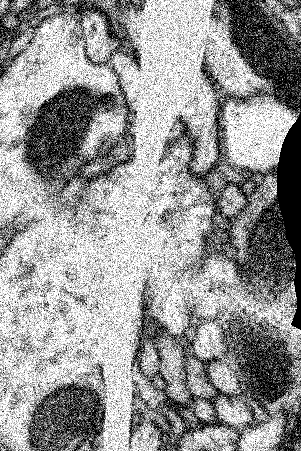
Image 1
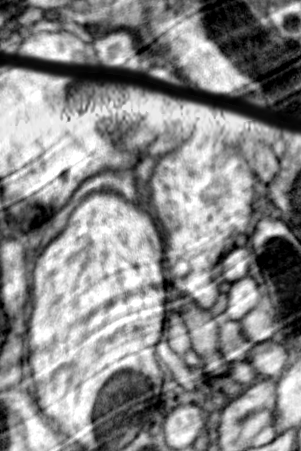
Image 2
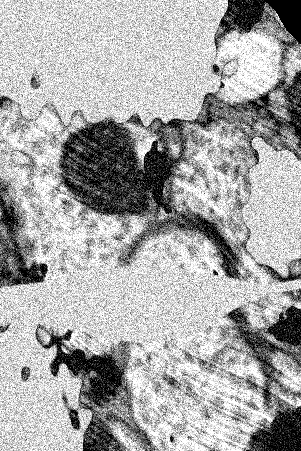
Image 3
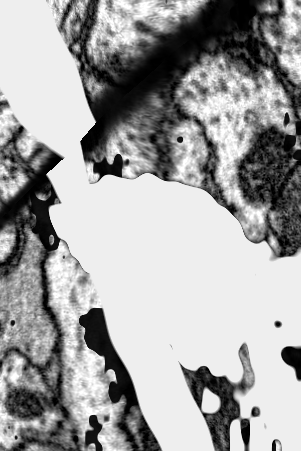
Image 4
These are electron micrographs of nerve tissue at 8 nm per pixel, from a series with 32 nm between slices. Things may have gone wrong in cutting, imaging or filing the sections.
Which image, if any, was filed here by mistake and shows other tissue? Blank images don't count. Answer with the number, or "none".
4

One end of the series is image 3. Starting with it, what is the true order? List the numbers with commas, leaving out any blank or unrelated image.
3, 1, 2

